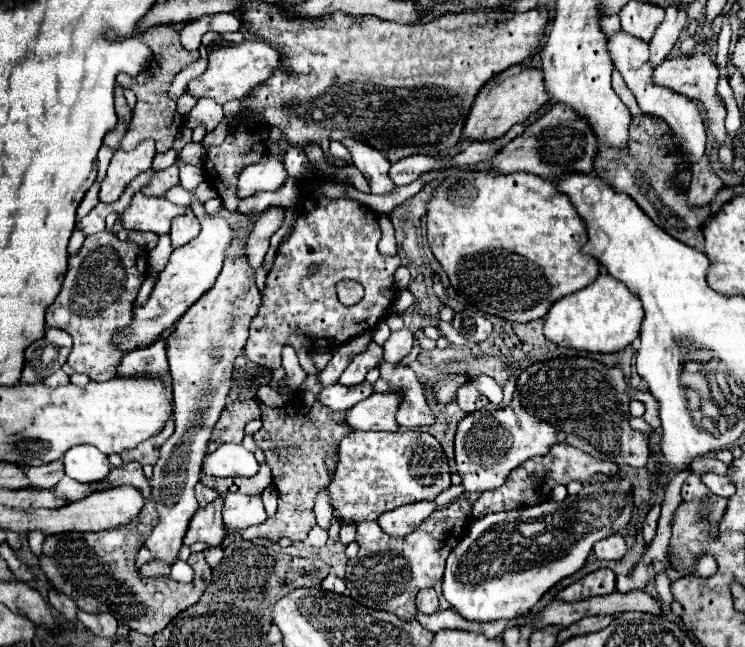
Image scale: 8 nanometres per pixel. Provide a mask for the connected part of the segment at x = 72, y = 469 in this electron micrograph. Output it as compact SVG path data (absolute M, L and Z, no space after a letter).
M85 444L69 448L63 456L63 464L65 464L65 474L83 484L103 480L111 470L107 456L99 452L99 448Z

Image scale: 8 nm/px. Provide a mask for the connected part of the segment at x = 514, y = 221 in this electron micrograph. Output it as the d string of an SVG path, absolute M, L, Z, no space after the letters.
M461 172L435 190L427 208L427 244L457 294L475 308L513 322L543 318L555 300L589 286L597 278L599 262L583 252L585 242L587 226L571 200L553 182L525 172L513 176Z

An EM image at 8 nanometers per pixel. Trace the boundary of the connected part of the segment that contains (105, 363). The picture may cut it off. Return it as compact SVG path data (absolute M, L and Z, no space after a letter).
M99 232L99 234L87 236L83 248L77 254L69 256L69 268L67 268L67 274L63 280L63 288L61 288L57 300L49 306L49 310L45 314L45 322L47 322L47 326L61 328L67 334L71 334L73 352L69 356L67 364L75 372L87 374L93 382L105 382L115 376L117 364L121 362L125 352L119 350L119 346L113 342L113 336L123 332L125 328L129 328L129 324L133 320L133 302L139 292L141 280L145 276L147 276L147 252L141 246L137 246L135 242L117 240L117 236L111 232Z

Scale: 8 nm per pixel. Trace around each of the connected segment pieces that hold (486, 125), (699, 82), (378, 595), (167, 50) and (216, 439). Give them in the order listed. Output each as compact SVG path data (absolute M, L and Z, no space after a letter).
M511 66L491 78L475 96L473 106L465 118L461 140L491 140L501 138L513 124L525 122L531 112L545 104L545 90L541 84L541 68Z
M693 54L693 56L681 56L681 58L665 60L663 64L659 64L659 66L653 70L651 80L653 80L653 84L657 84L657 86L669 88L669 90L673 90L673 92L677 92L677 94L683 94L683 96L687 96L687 98L701 100L703 106L705 106L707 116L711 118L711 122L707 122L709 132L713 134L713 138L717 140L719 146L723 146L723 144L727 142L727 130L725 130L725 116L727 116L727 110L725 110L725 104L723 104L721 96L717 94L719 70L717 70L717 66L713 64L713 60L711 60L707 54Z
M457 500L445 508L435 510L421 526L405 538L387 536L377 522L363 520L357 524L357 544L359 554L347 562L347 594L357 602L373 610L385 610L401 620L415 620L419 614L415 606L415 596L419 588L435 586L443 578L445 560L453 546L461 540L465 528L471 522L471 504L467 500Z
M159 24L159 26L147 28L139 36L141 36L141 40L145 40L145 44L153 44L153 64L147 68L147 72L143 72L143 76L137 76L135 82L129 76L117 78L117 82L123 88L131 88L137 96L137 106L133 110L129 130L121 142L121 150L133 150L139 142L151 138L157 144L157 152L167 152L173 146L175 134L181 130L181 126L185 122L183 116L179 116L177 104L175 104L175 100L169 98L167 90L169 90L173 78L177 76L177 72L183 70L185 66L189 66L189 62L195 62L199 58L199 54L187 52L179 42L179 32L175 30L175 26L169 26L169 24Z
M255 398L227 404L213 428L213 434L209 440L209 452L213 452L217 446L225 442L241 442L245 436L245 424L259 416L261 416L261 408Z

